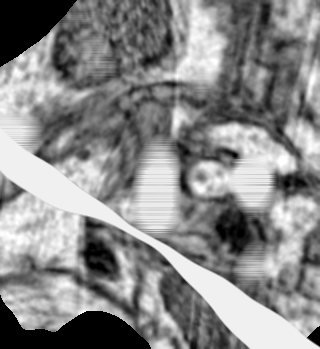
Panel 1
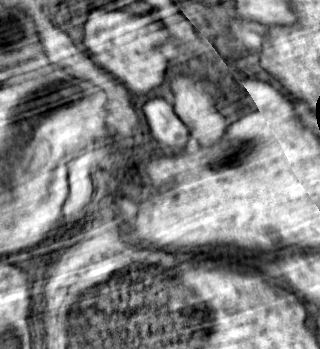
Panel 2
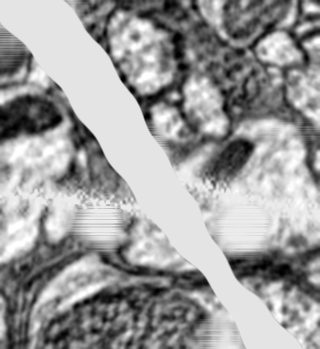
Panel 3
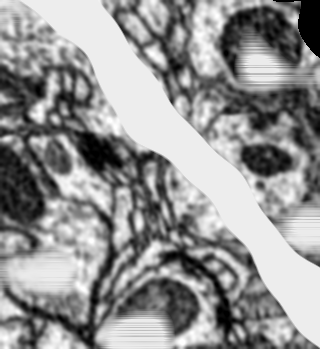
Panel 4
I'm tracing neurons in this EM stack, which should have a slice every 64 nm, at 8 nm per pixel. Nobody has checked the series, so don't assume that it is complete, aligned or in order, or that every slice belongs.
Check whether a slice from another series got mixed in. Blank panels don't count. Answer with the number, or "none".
4

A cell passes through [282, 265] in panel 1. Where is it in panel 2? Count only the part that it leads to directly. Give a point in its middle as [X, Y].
[129, 49]

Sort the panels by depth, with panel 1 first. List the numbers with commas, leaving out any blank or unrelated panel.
1, 2, 3

